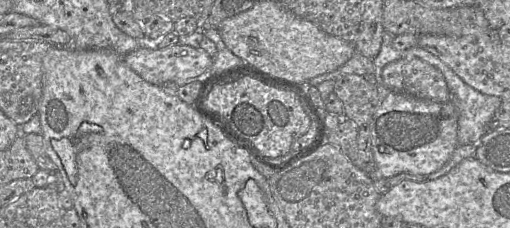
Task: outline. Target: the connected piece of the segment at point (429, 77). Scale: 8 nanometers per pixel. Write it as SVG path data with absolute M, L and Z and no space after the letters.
M400 59L382 70L383 85L390 91L438 103L451 101L443 73L419 59Z

